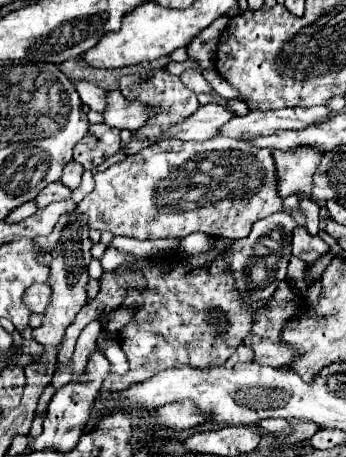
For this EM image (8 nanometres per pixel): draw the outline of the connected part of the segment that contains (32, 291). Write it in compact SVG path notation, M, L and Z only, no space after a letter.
M34 283L24 291L22 301L32 313L42 313L48 305L48 285Z

